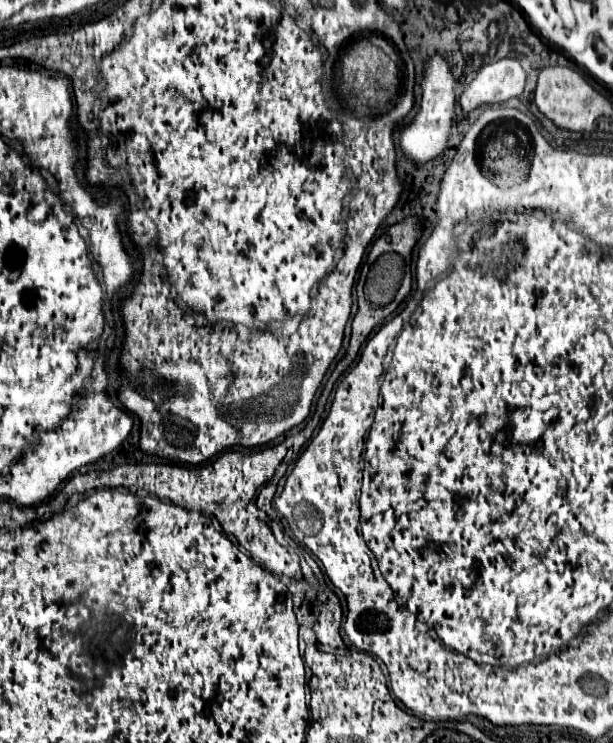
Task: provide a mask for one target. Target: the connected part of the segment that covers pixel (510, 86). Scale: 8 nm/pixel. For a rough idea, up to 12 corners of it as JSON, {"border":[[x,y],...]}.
{"border":[[516,59],[484,65],[460,95],[468,115],[482,103],[500,103],[524,91]]}

